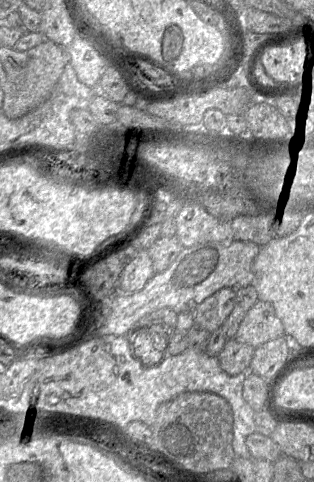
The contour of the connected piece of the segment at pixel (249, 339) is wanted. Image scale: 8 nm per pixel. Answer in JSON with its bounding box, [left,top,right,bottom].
[234,300,284,348]

